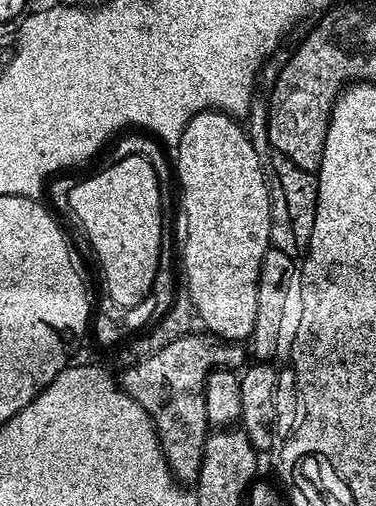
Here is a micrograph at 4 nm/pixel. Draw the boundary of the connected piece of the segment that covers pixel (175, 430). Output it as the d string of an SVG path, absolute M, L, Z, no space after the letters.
M190 333L188 335L180 335L175 341L171 341L167 345L163 345L159 349L159 353L155 353L151 357L147 357L138 363L128 364L128 366L124 368L125 372L122 373L121 379L119 375L119 386L121 390L128 393L135 401L139 401L139 405L143 405L143 409L151 417L153 427L157 430L157 439L161 443L161 451L165 455L165 464L169 467L169 472L173 474L174 479L182 485L196 484L199 473L201 472L201 458L203 457L203 449L205 448L205 436L210 434L211 431L209 422L207 421L207 413L205 412L205 382L207 381L207 377L212 373L212 371L216 371L218 369L228 369L230 371L240 372L247 363L247 360L245 360L245 351L241 348L244 346L242 346L240 342L218 339L216 335L208 333L200 334L201 335Z

